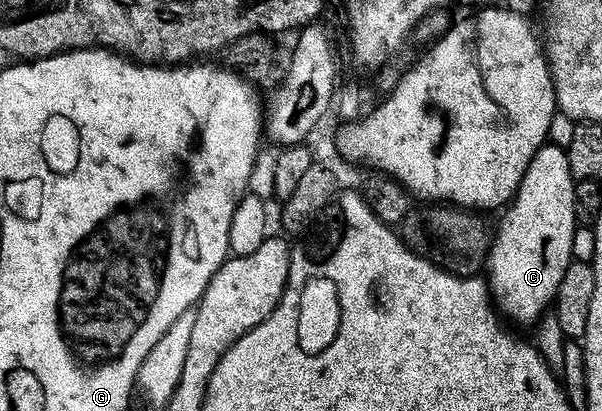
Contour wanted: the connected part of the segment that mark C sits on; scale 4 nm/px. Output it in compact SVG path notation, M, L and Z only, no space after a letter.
M544 144L540 147L540 151L536 151L536 155L532 155L532 163L528 163L528 171L524 171L524 179L520 183L518 192L514 195L514 200L510 202L508 208L501 214L502 222L499 223L498 229L496 225L496 232L493 234L490 242L490 255L488 258L488 273L490 269L490 277L488 276L488 284L490 292L492 294L492 300L499 310L511 322L519 321L522 325L533 326L537 322L538 318L543 316L555 304L558 288L560 287L562 280L564 279L564 273L568 271L570 262L575 256L574 253L574 229L576 230L576 222L574 219L574 182L575 178L572 175L572 171L568 167L568 155L564 149L561 149L558 145Z

